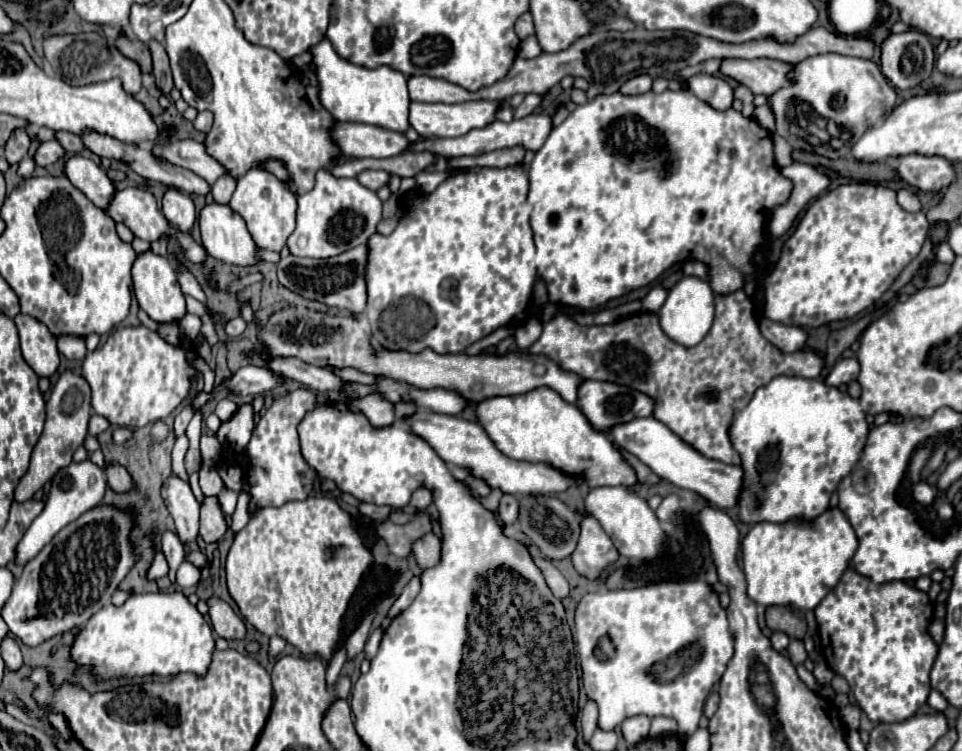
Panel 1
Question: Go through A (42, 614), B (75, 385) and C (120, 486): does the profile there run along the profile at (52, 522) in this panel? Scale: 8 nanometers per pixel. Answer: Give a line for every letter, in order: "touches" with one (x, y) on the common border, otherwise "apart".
A: touches (59, 531)
B: touches (59, 471)
C: touches (105, 476)

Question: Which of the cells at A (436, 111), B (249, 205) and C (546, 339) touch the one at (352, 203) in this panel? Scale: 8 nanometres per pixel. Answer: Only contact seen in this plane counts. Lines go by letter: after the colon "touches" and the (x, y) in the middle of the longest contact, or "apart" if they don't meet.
A: apart
B: touches (295, 220)
C: apart

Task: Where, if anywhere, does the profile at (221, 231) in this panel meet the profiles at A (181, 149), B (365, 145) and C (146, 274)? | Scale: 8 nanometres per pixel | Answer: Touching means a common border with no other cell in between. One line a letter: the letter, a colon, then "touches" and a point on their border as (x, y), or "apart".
A: apart
B: apart
C: apart

